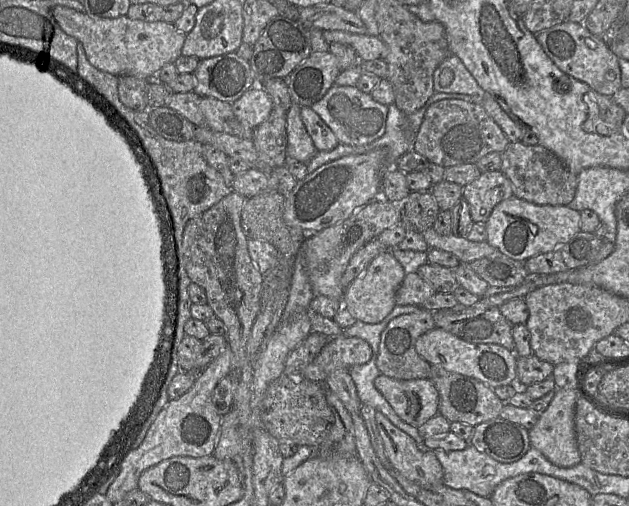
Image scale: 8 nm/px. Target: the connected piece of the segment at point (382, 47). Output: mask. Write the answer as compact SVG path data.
M324 30L323 36L329 44L341 43L352 46L360 62L383 59L386 54L386 45L379 36L354 34L341 30Z

